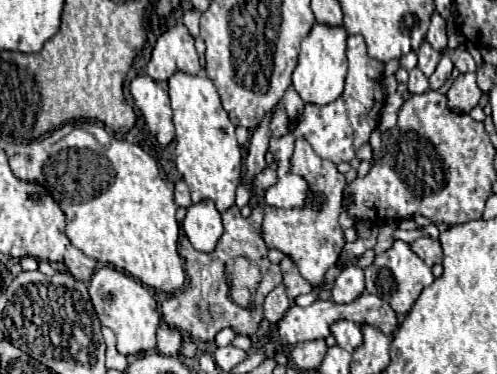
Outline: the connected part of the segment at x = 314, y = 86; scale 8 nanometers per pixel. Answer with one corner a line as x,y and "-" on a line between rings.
314,25
308,37
302,41
302,51
298,65
292,75
292,85
304,103
312,105
328,105
336,101
344,91
344,77
346,77
346,31
344,27
328,27
328,25

